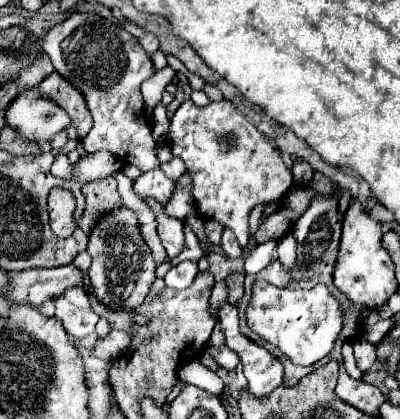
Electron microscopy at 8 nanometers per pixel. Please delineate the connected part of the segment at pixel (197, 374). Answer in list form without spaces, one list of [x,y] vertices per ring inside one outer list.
[[[197,358],[183,362],[177,370],[177,377],[212,394],[221,395],[224,390],[223,381],[216,372],[199,363]]]

